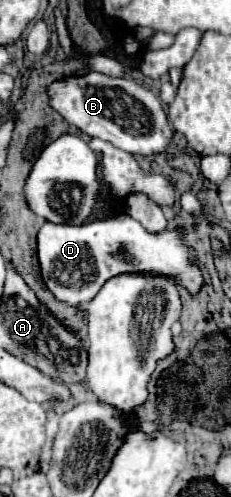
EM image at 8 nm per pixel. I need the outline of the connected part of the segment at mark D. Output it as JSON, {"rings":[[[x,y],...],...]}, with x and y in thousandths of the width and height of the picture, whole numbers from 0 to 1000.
{"rings":[[[515,431],[463,443],[403,443],[351,455],[203,447],[169,463],[160,515],[177,523],[177,555],[247,604],[307,616],[394,608],[446,571],[515,551],[645,551],[732,555],[766,575],[853,592],[879,575],[879,543],[801,487],[792,459],[723,459],[645,471],[558,431]]]}

